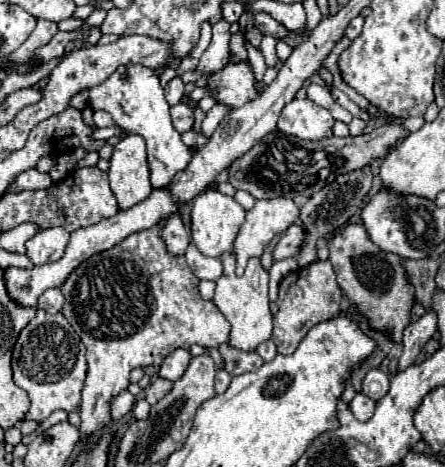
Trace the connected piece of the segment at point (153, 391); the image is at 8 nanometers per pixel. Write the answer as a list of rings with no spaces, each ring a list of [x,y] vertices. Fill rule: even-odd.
[[[155,378],[147,388],[145,388],[145,400],[149,404],[157,404],[169,390],[171,390],[173,382],[165,380],[165,378]]]

